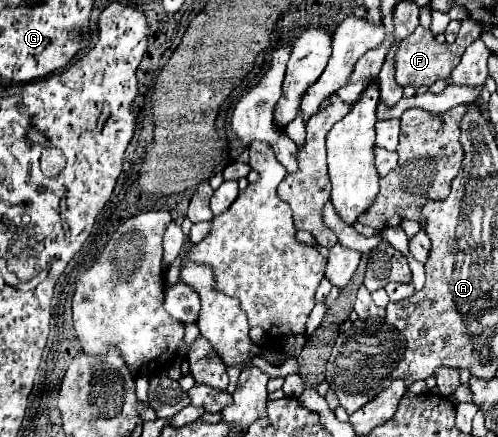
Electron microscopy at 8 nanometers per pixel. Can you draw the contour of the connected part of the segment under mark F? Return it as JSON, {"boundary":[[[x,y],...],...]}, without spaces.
{"boundary":[[[465,17],[461,21],[461,31],[457,35],[457,41],[453,45],[449,43],[437,43],[435,37],[431,35],[429,29],[423,29],[421,25],[401,43],[397,55],[395,55],[395,69],[397,69],[397,83],[399,85],[411,85],[411,87],[421,87],[421,85],[433,85],[437,79],[447,79],[449,73],[453,71],[453,67],[461,61],[463,51],[481,35],[481,25],[477,25],[477,21],[473,21],[471,17]]]}

